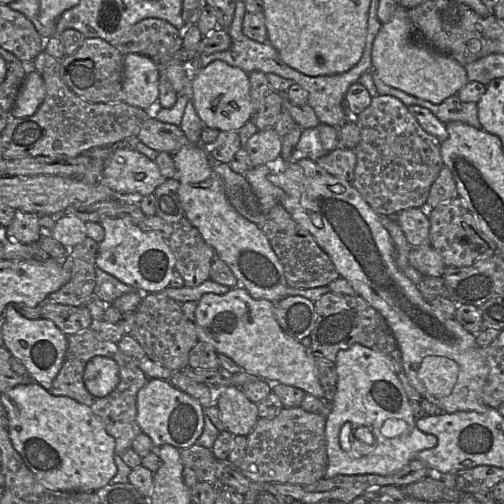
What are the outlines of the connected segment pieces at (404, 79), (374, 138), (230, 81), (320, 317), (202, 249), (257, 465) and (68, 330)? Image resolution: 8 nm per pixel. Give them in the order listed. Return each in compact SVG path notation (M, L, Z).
M400 5L391 20L382 24L373 42L372 70L375 70L387 85L433 104L439 104L458 94L469 81L465 67L454 58L435 51L415 38L408 9Z
M378 95L372 97L370 105L365 108L359 115L353 116L355 118L356 124L360 131L360 141L356 148L354 149L356 154L356 165L354 169L354 176L350 182L353 187L360 193L362 198L369 204L369 206L379 215L379 216L392 216L407 208L422 208L426 206L426 200L430 191L430 187L439 175L440 170L443 168L443 161L440 154L440 143L441 141L427 133L418 123L418 121L413 117L413 115L408 111L407 106L405 106L398 98L390 95Z
M197 60L185 65L190 68L191 100L205 126L219 131L238 132L253 118L250 77L247 72L222 60L214 60L204 68L199 68Z
M327 292L314 302L315 327L310 335L311 349L315 358L335 362L340 350L358 343L384 355L393 372L403 372L401 351L397 341L383 317L358 295Z
M175 227L167 243L176 258L175 270L183 277L185 286L196 287L210 279L211 262L216 253L197 228Z
M284 407L272 418L259 418L246 436L245 456L238 470L256 483L282 483L310 485L322 477L328 462L325 436L326 417L311 413L302 407Z
M47 299L42 303L41 318L51 320L66 336L89 329L94 322L87 305L63 305Z

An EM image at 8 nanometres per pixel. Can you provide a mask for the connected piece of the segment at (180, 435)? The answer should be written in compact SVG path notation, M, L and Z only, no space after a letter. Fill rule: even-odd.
M149 379L137 393L136 420L155 448L170 444L185 449L195 444L203 431L203 410L196 399L174 387L168 380Z

